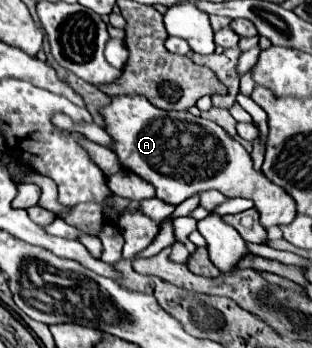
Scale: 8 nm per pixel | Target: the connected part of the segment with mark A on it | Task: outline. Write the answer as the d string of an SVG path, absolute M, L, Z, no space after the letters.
M114 96L108 106L100 108L100 116L104 118L104 130L112 138L110 148L122 168L150 182L156 198L178 206L194 194L218 190L228 198L252 198L264 228L284 226L296 218L296 202L286 190L248 166L250 162L242 162L246 168L236 164L242 154L230 156L230 148L240 148L242 144L230 138L216 122L196 118L190 112L158 110L144 96Z

